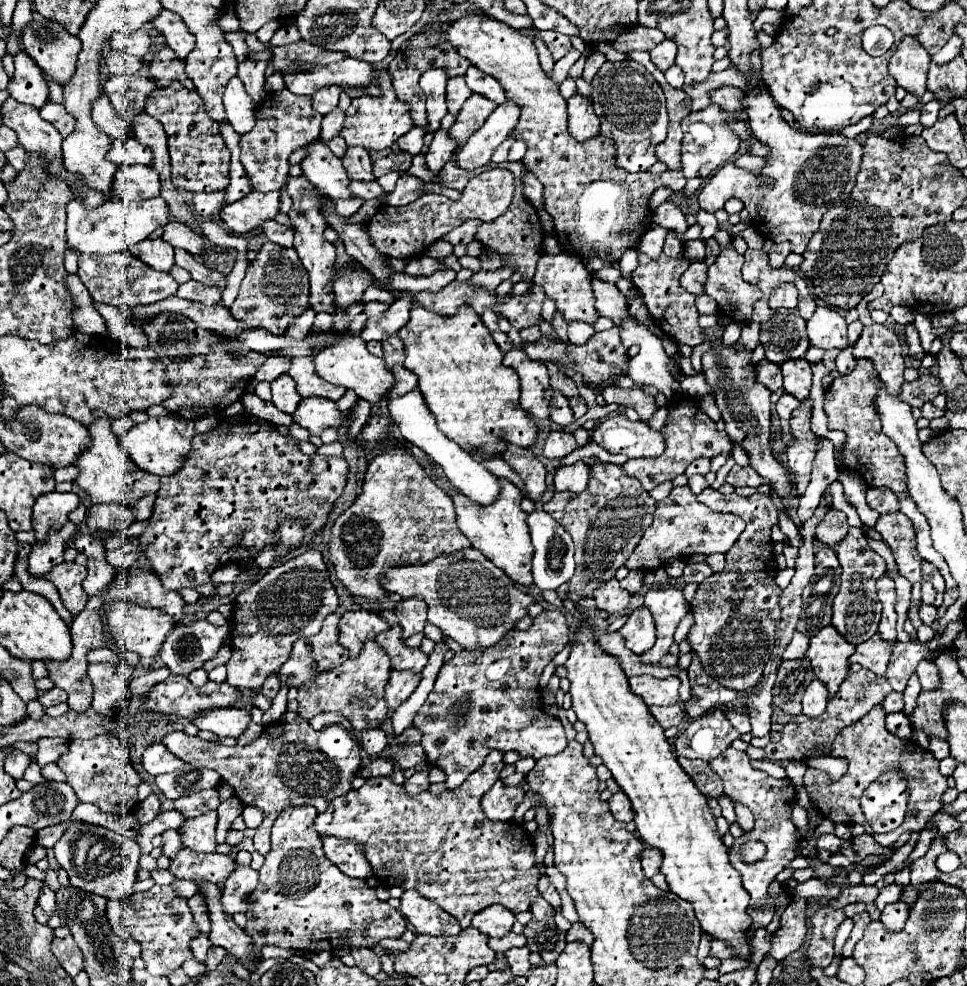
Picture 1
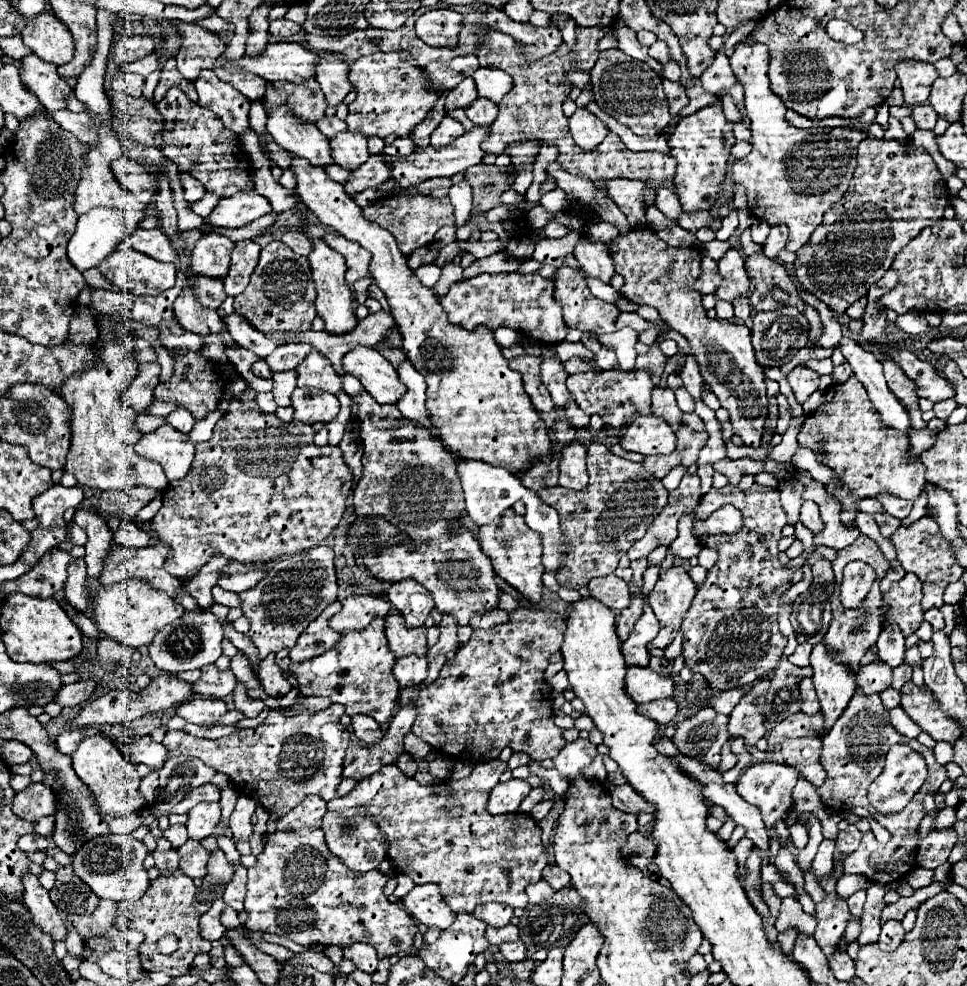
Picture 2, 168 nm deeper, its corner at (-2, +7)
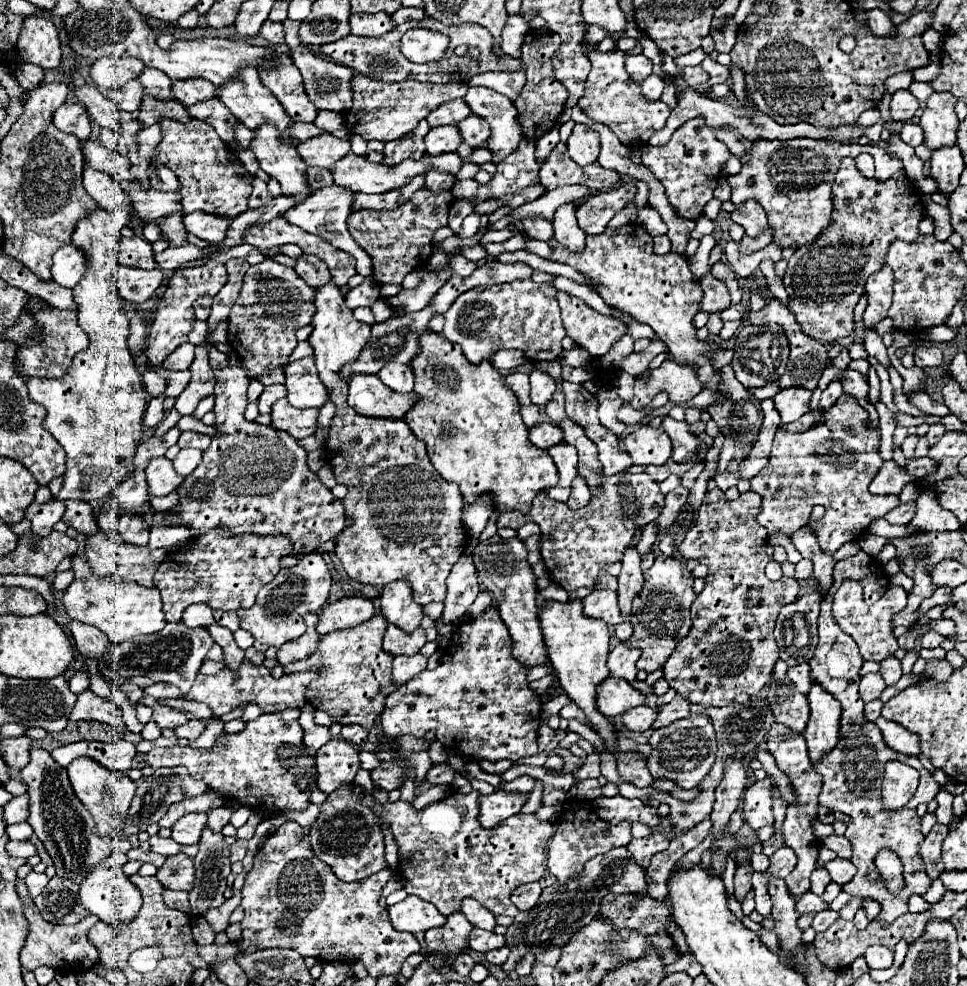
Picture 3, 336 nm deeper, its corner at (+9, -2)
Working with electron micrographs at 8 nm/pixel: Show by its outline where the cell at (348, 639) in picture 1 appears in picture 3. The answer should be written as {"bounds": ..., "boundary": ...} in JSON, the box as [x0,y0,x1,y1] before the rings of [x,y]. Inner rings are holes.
{"bounds":[317,597,375,635],"boundary":[[[343,597],[335,603],[329,603],[319,613],[317,633],[327,635],[337,629],[345,629],[351,625],[359,625],[375,615],[373,601],[365,597]]]}

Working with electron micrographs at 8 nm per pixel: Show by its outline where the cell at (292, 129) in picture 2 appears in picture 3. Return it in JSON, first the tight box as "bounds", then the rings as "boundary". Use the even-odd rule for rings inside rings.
{"bounds":[219,69,297,145],"boundary":[[[243,69],[243,77],[239,77],[239,81],[227,81],[227,85],[221,85],[219,99],[249,129],[255,131],[261,123],[269,121],[281,131],[285,141],[297,145],[297,141],[287,135],[291,117],[287,117],[283,105],[279,105],[271,91],[267,91],[259,81],[257,69]]]}

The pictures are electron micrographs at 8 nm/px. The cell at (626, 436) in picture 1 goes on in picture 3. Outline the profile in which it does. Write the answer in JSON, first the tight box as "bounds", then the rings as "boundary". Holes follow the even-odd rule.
{"bounds":[623,425,671,465],"boundary":[[[643,425],[623,443],[635,465],[665,465],[671,457],[671,439],[663,429]]]}

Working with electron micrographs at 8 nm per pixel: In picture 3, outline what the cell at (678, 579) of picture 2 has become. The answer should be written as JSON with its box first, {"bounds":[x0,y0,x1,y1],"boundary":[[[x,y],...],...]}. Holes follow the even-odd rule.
{"bounds":[627,555,695,673],"boundary":[[[657,555],[651,569],[645,571],[645,583],[641,593],[633,601],[633,635],[627,639],[627,647],[635,647],[641,651],[637,661],[637,669],[645,673],[653,673],[665,665],[671,653],[677,647],[677,639],[687,637],[691,629],[691,603],[695,601],[693,591],[693,575],[685,563],[675,557]]]}

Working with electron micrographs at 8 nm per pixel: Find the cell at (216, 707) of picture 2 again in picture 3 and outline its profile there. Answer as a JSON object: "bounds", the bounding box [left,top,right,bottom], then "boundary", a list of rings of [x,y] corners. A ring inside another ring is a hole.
{"bounds":[141,693,189,729],"boundary":[[[143,693],[141,703],[153,709],[151,719],[153,719],[161,729],[165,729],[165,727],[171,727],[171,729],[173,729],[173,727],[183,725],[183,723],[189,721],[189,715],[187,715],[187,713],[177,711],[177,709],[171,709],[171,707],[167,707],[167,705],[161,705],[161,703],[157,703],[157,699],[153,699],[153,697],[147,695],[147,693]]]}

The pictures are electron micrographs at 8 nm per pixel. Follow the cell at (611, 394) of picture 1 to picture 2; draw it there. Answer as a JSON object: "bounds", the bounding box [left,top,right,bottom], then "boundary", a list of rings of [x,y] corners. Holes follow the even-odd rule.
{"bounds":[650,386,682,428],"boundary":[[[656,386],[654,392],[652,392],[650,410],[652,410],[654,416],[664,418],[670,426],[676,426],[678,428],[680,418],[682,418],[682,412],[680,412],[680,408],[676,404],[676,398],[674,398],[674,392],[672,390]]]}

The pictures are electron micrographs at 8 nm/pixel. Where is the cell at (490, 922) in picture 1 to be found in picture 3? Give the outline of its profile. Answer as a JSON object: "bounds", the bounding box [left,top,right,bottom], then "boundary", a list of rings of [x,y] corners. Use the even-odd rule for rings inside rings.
{"bounds":[461,899,495,931],"boundary":[[[463,899],[463,907],[461,907],[463,915],[467,917],[467,921],[479,929],[487,929],[493,931],[495,929],[495,915],[489,909],[483,909],[483,905],[479,905],[475,899]]]}

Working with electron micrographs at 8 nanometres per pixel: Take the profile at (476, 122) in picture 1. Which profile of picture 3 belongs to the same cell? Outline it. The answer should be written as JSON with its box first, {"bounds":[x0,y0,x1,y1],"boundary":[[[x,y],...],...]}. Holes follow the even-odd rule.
{"bounds":[459,115,491,147],"boundary":[[[473,115],[459,121],[459,131],[461,131],[463,141],[469,147],[483,147],[487,143],[489,135],[491,135],[491,129],[489,129],[487,121],[483,121],[479,117],[473,117]]]}

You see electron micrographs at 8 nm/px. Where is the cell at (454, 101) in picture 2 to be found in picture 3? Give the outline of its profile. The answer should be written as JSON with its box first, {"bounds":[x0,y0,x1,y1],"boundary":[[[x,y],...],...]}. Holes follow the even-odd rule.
{"bounds":[427,99,471,127],"boundary":[[[455,99],[455,101],[449,101],[441,107],[437,107],[435,111],[431,111],[427,115],[427,123],[431,127],[441,127],[441,125],[453,125],[457,121],[463,121],[465,117],[471,115],[471,109],[467,109],[465,101],[463,99]]]}

